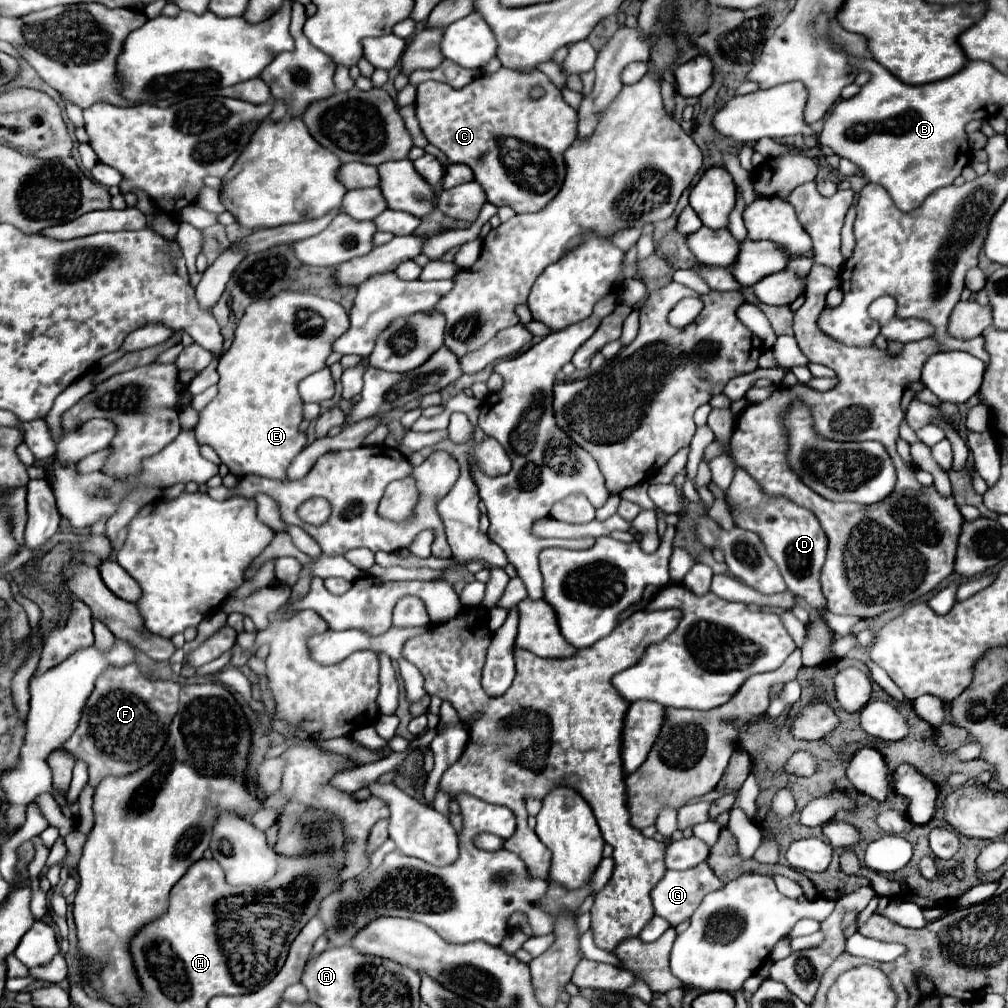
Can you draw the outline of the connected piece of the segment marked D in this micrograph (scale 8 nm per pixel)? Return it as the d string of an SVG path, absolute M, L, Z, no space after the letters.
M741 468L735 470L735 478L733 478L729 490L725 492L725 502L729 506L735 526L739 526L743 530L751 530L761 538L767 554L775 560L787 588L795 596L805 598L805 602L811 608L825 610L827 602L819 588L819 572L821 572L821 566L823 566L825 554L827 554L827 536L825 536L817 516L811 510L797 506L789 498L769 496Z

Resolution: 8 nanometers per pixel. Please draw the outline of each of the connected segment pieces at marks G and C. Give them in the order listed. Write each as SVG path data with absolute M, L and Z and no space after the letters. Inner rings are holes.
M707 862L689 868L689 870L667 870L665 878L653 888L651 898L653 898L653 906L655 906L655 914L665 918L671 926L677 926L681 922L685 922L699 906L699 902L705 898L705 894L715 892L719 888L723 888L725 884L715 876L715 872L709 868Z
M501 66L495 74L475 78L459 90L445 82L423 82L417 86L415 110L425 138L437 146L449 162L463 162L471 166L475 180L483 186L491 204L509 206L517 214L533 213L545 208L545 204L559 192L559 186L565 180L563 152L575 140L577 112L563 100L559 88L543 72L519 72ZM533 86L545 88L545 96L541 100L529 98L529 90Z

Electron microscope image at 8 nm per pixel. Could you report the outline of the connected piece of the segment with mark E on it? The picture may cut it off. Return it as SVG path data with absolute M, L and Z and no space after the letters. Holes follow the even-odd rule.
M285 290L283 294L275 294L273 298L247 306L235 330L235 340L231 348L219 360L219 394L199 414L199 424L195 426L197 442L209 444L219 454L221 462L229 468L229 472L239 478L243 474L259 474L273 480L285 480L287 466L307 444L307 436L299 430L299 424L303 420L303 400L297 392L297 384L309 374L327 366L325 360L333 352L331 346L335 338L339 338L347 330L349 314L341 304L307 292ZM311 322L323 322L323 326L319 326L311 334L303 334L301 326L307 326Z

